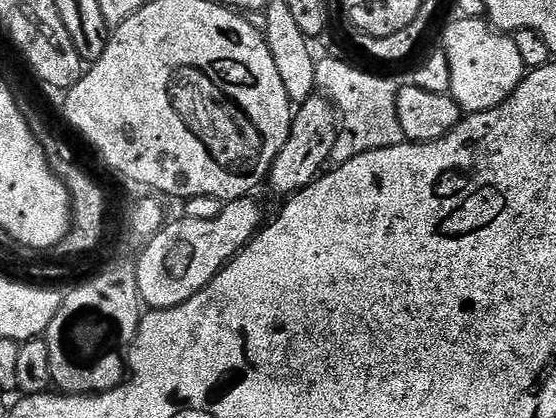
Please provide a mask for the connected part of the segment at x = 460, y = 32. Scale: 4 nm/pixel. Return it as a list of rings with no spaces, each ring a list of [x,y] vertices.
[[[456,16],[456,21],[447,25],[443,33],[441,51],[449,59],[449,79],[451,80],[451,98],[462,107],[464,114],[480,113],[497,107],[513,95],[515,88],[523,82],[525,67],[521,63],[521,54],[517,51],[514,36],[492,27],[483,17]]]

